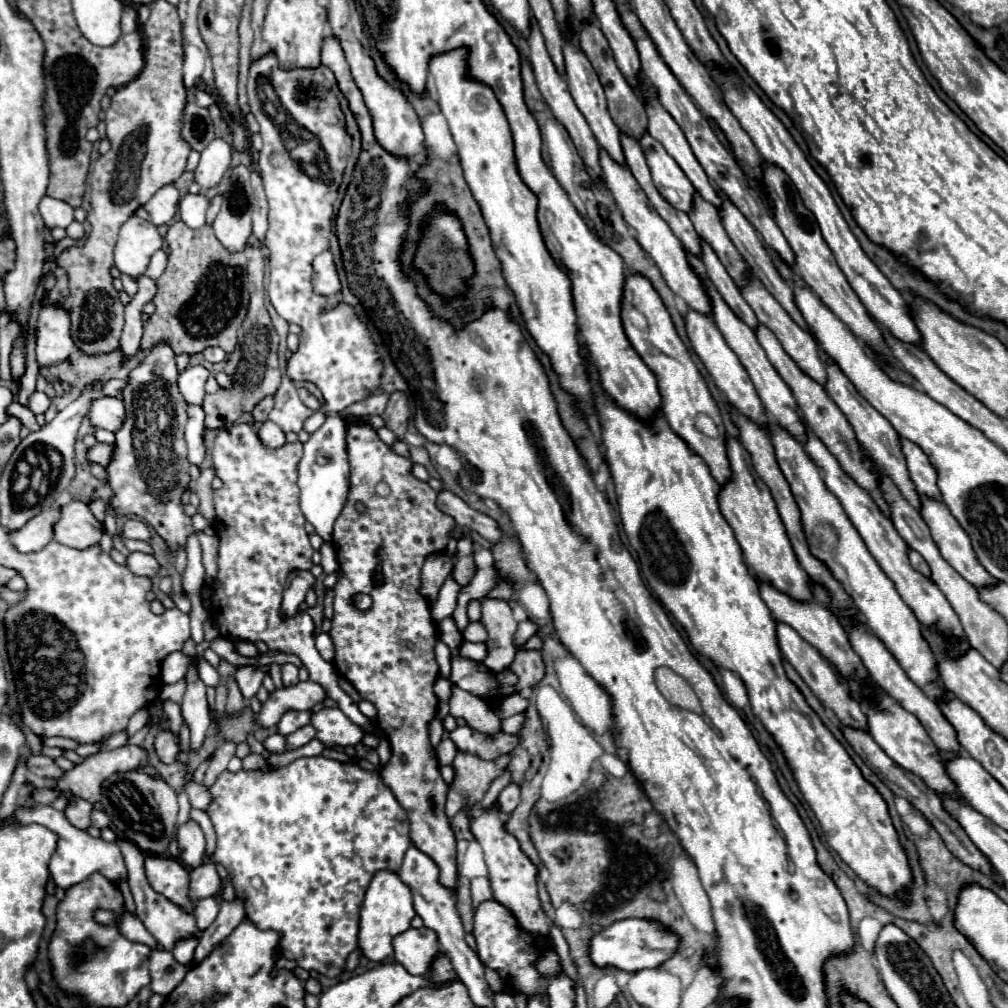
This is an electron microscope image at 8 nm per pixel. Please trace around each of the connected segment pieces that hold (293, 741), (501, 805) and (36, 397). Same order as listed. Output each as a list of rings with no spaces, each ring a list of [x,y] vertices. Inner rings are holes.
[[[304,725],[286,737],[286,749],[298,749],[314,737],[316,737],[316,729],[312,729],[312,725]]]
[[[510,783],[508,787],[504,787],[504,789],[500,791],[500,795],[498,795],[498,799],[496,799],[496,807],[498,807],[500,813],[508,815],[508,813],[514,811],[514,807],[518,805],[518,801],[520,801],[520,789],[518,789],[518,785]]]
[[[34,391],[26,403],[26,407],[32,411],[32,413],[46,413],[46,409],[50,407],[50,399],[46,397],[46,393],[40,393],[40,391]]]

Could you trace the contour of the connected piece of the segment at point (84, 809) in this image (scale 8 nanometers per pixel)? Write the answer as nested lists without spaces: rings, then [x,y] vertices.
[[[72,797],[64,809],[64,815],[68,817],[68,821],[78,827],[78,829],[88,829],[90,827],[90,811],[94,809],[92,803]]]

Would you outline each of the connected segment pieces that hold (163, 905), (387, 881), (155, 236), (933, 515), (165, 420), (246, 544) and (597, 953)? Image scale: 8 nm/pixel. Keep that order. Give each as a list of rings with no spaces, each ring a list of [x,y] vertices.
[[[116,839],[116,845],[120,847],[124,863],[126,863],[128,885],[130,885],[130,891],[132,891],[132,897],[134,897],[134,903],[136,903],[136,915],[144,923],[144,927],[154,935],[154,939],[166,951],[170,951],[172,949],[172,941],[176,941],[176,937],[190,937],[192,933],[196,933],[196,937],[200,937],[202,931],[196,927],[196,921],[194,921],[192,913],[186,913],[182,907],[172,903],[162,893],[156,893],[148,885],[148,879],[146,879],[146,873],[144,873],[144,853],[132,841],[126,841],[126,839]]]
[[[380,871],[374,875],[362,909],[360,909],[360,931],[358,931],[358,947],[362,955],[370,961],[384,961],[394,953],[392,949],[392,939],[406,929],[410,929],[410,921],[416,915],[414,903],[412,903],[412,893],[410,889],[400,881],[400,877],[392,871]]]
[[[132,215],[122,227],[118,235],[118,243],[114,249],[114,261],[120,273],[126,273],[130,277],[140,277],[150,257],[162,249],[164,239],[160,237],[158,229],[136,215]]]
[[[922,497],[922,519],[924,519],[926,525],[930,527],[932,539],[934,539],[934,543],[938,545],[942,557],[944,557],[968,583],[972,583],[972,585],[978,587],[978,589],[980,589],[980,587],[990,587],[990,585],[1000,583],[1000,579],[992,577],[992,575],[980,565],[980,561],[978,561],[976,553],[974,553],[974,547],[972,547],[972,541],[970,541],[968,533],[960,527],[960,523],[956,521],[956,517],[952,517],[950,509],[948,509],[944,503],[932,501],[932,499],[928,499],[928,497]]]
[[[166,341],[156,343],[146,359],[130,371],[122,401],[126,419],[116,431],[112,461],[106,467],[108,483],[114,491],[112,507],[118,515],[134,513],[142,517],[166,541],[168,549],[176,553],[186,547],[186,539],[194,533],[194,527],[180,501],[190,483],[184,441],[188,403],[178,391],[176,353]]]
[[[238,423],[238,425],[230,427],[230,429],[222,429],[222,431],[218,433],[218,437],[216,437],[214,451],[212,451],[212,457],[214,457],[214,469],[216,469],[216,475],[222,479],[222,487],[214,491],[214,505],[216,505],[216,509],[218,509],[218,517],[216,517],[214,525],[218,527],[220,553],[218,553],[218,575],[216,575],[216,581],[214,581],[214,587],[212,587],[212,591],[214,591],[212,601],[214,601],[214,605],[210,605],[210,619],[218,625],[220,635],[222,635],[224,639],[232,641],[232,643],[236,643],[236,641],[250,641],[250,643],[264,641],[270,649],[278,649],[278,651],[282,651],[282,653],[294,653],[294,655],[298,655],[300,661],[302,661],[302,663],[308,667],[308,671],[310,671],[310,681],[320,683],[320,685],[324,687],[326,695],[338,703],[338,709],[340,709],[354,725],[358,725],[364,733],[374,733],[374,723],[372,723],[366,715],[362,715],[360,709],[358,709],[358,705],[356,705],[356,703],[340,689],[340,685],[338,685],[338,675],[336,675],[332,663],[324,661],[324,659],[320,657],[318,649],[314,647],[314,623],[312,623],[310,615],[308,615],[308,613],[298,613],[298,615],[292,617],[292,619],[282,619],[282,617],[280,617],[280,601],[282,601],[282,591],[284,591],[284,583],[286,583],[288,573],[294,571],[294,569],[310,569],[310,567],[314,565],[314,563],[312,563],[312,553],[314,553],[314,549],[312,549],[312,545],[310,545],[310,541],[308,541],[308,533],[304,531],[306,519],[304,519],[304,515],[302,515],[302,511],[300,511],[300,501],[298,501],[298,495],[300,495],[300,493],[298,493],[298,485],[296,485],[296,477],[298,477],[298,461],[300,461],[300,457],[302,457],[302,443],[296,441],[296,443],[286,443],[286,445],[282,445],[280,449],[268,449],[268,447],[260,445],[260,439],[256,437],[256,433],[254,433],[252,427],[254,427],[252,423]]]
[[[624,919],[608,927],[602,927],[596,935],[592,935],[588,955],[592,963],[600,969],[614,967],[620,971],[636,973],[642,969],[654,969],[662,965],[676,951],[676,947],[678,947],[678,937],[666,929],[660,929],[660,925],[652,925],[652,921]]]

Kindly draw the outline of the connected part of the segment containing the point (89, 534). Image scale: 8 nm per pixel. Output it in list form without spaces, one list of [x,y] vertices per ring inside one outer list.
[[[74,499],[60,507],[60,519],[54,523],[54,539],[58,543],[74,549],[86,549],[96,545],[100,537],[100,523],[86,503]]]

